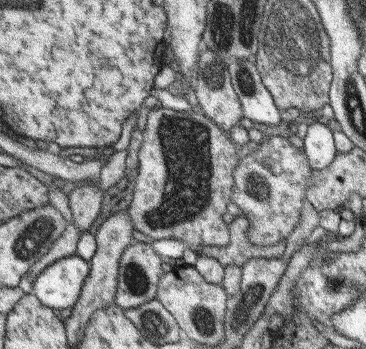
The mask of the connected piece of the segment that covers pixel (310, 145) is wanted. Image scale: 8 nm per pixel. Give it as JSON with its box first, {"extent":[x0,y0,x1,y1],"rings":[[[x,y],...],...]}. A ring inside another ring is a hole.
{"extent":[302,123,335,170],"rings":[[[322,123],[307,125],[306,134],[302,139],[304,155],[314,170],[326,167],[335,156],[335,147],[332,141],[332,129]]]}

